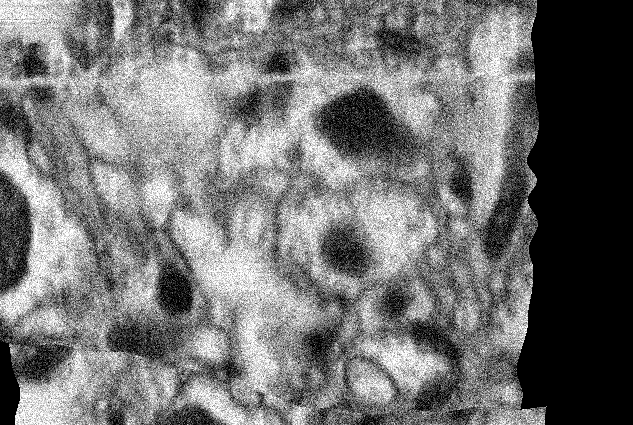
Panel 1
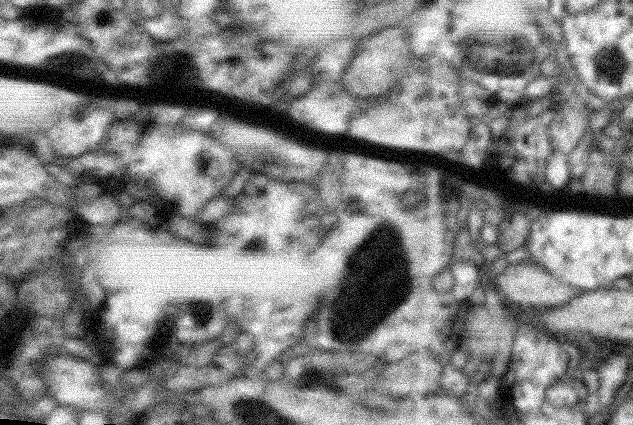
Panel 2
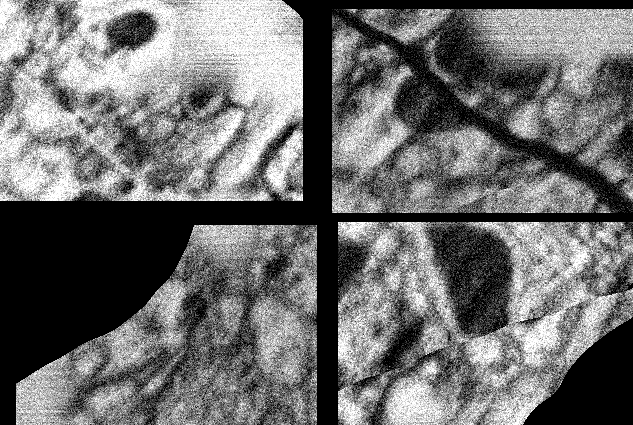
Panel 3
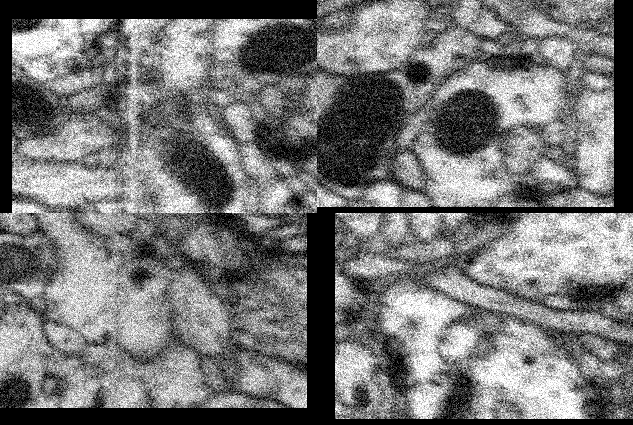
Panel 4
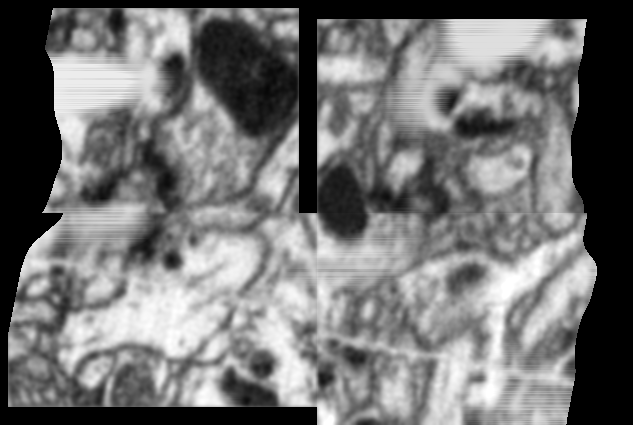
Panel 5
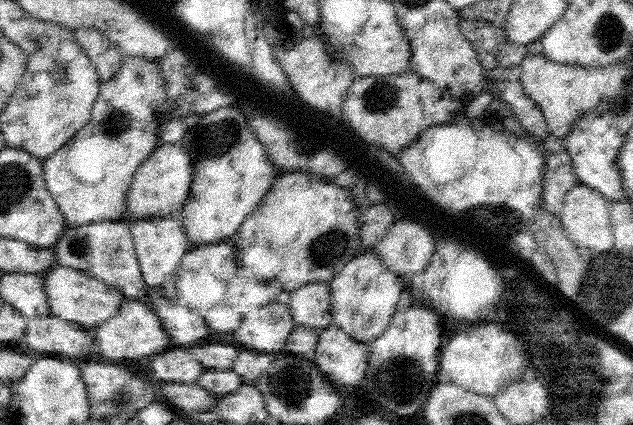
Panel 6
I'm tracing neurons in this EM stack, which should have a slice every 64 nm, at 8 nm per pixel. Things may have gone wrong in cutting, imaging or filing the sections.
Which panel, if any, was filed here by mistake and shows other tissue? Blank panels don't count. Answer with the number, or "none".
6

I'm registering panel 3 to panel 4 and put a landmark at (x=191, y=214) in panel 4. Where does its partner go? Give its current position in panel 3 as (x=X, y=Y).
(x=213, y=278)

